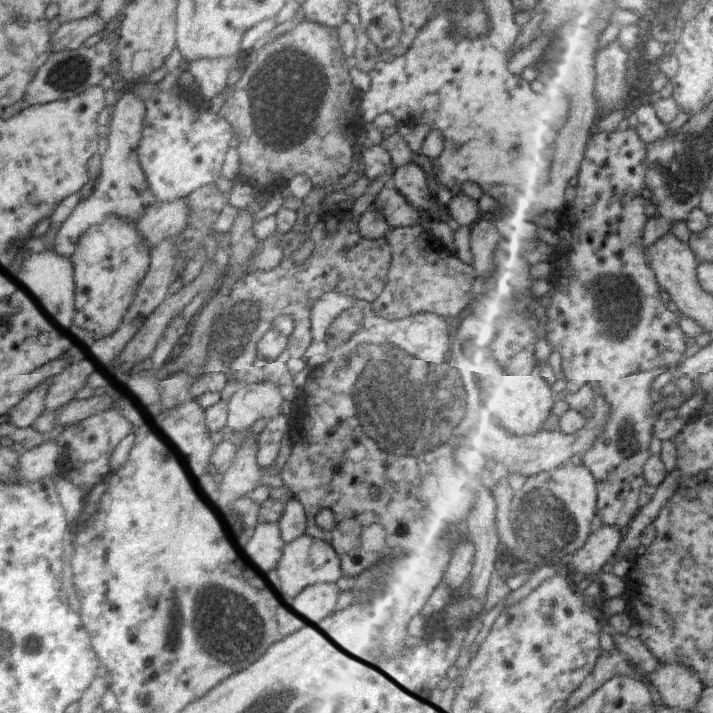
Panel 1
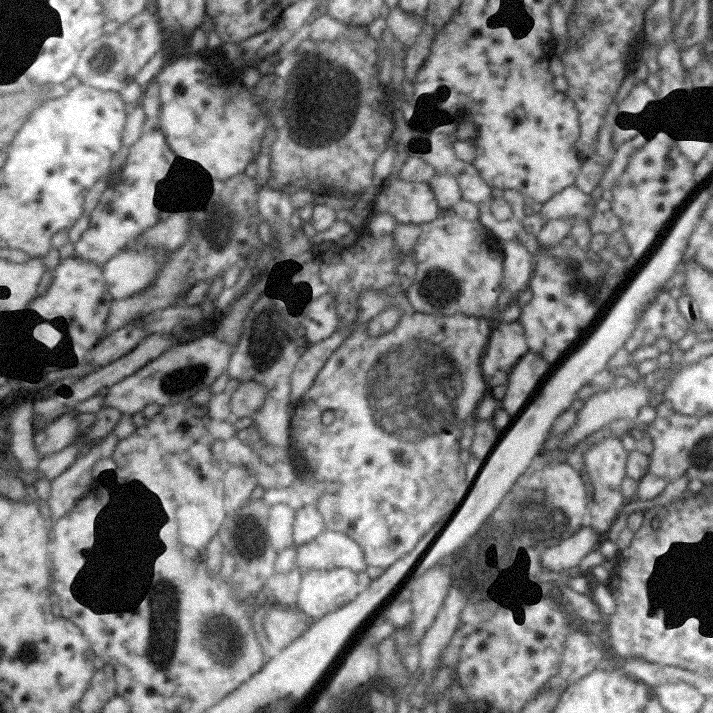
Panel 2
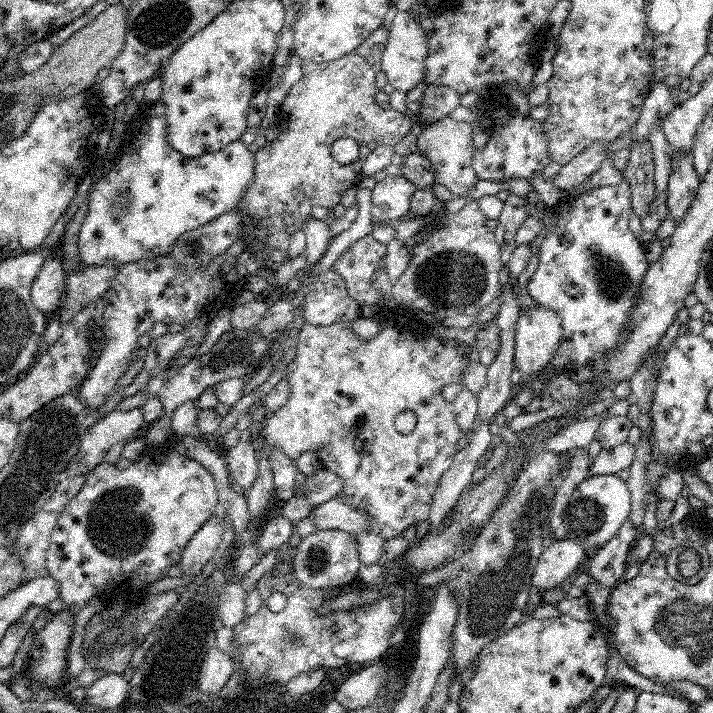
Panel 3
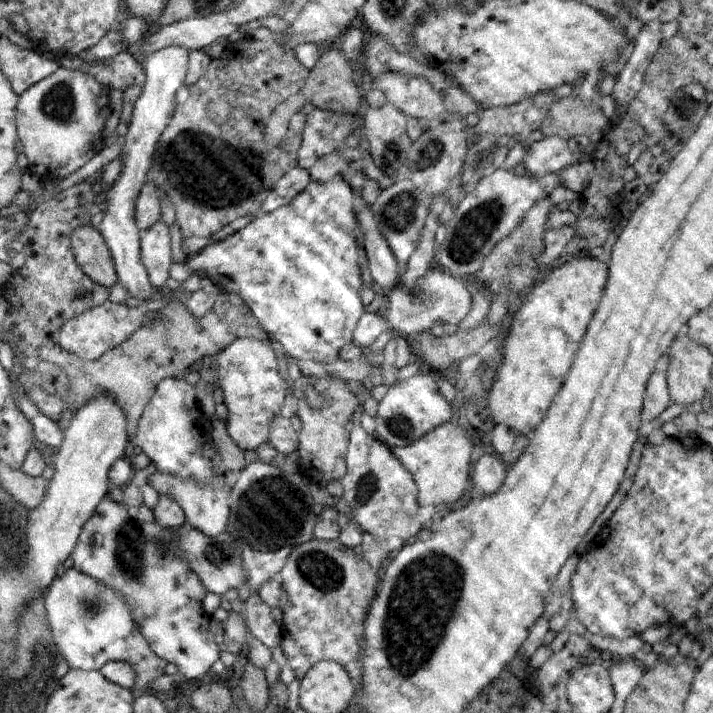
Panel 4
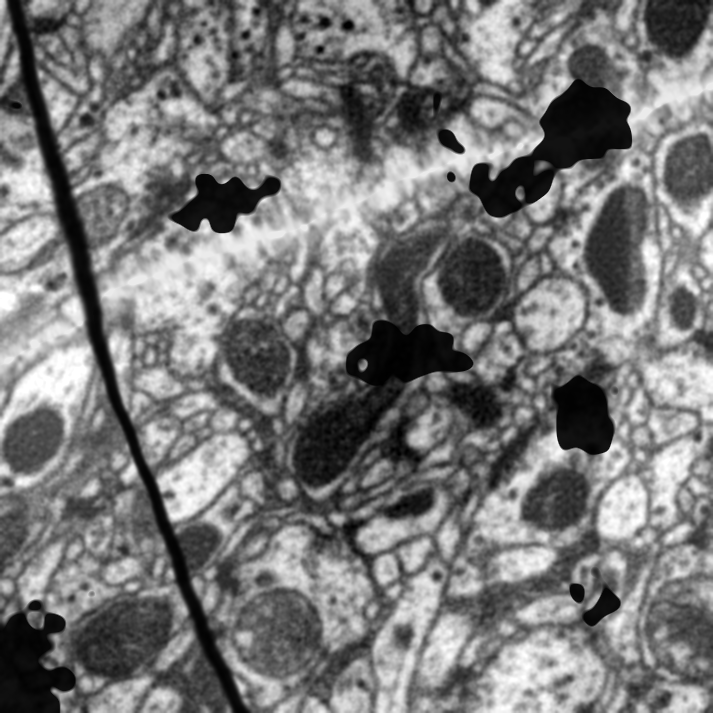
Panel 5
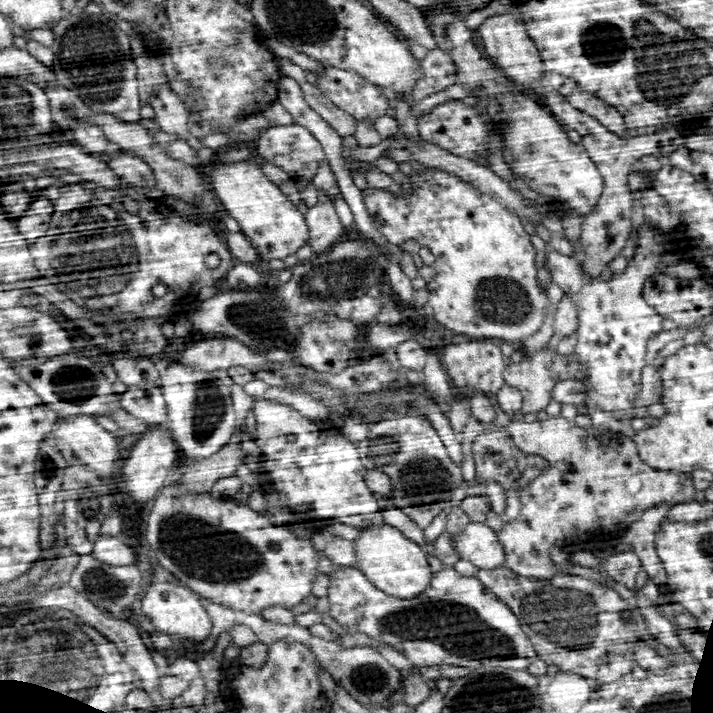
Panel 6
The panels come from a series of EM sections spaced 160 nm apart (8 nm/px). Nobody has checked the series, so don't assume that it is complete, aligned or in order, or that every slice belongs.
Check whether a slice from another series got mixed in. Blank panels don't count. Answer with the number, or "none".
4

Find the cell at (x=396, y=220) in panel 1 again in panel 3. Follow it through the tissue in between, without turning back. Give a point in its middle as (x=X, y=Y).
(x=392, y=199)

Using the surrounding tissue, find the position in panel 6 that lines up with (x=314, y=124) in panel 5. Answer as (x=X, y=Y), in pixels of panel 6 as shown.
(x=596, y=355)

